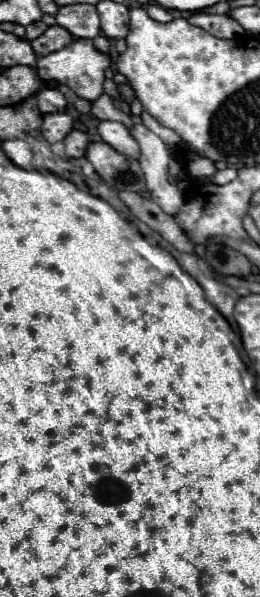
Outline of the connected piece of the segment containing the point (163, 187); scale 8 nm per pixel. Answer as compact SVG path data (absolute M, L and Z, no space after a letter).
M142 123L134 125L130 133L140 145L140 167L144 169L146 191L150 199L156 201L164 209L164 213L174 217L184 207L186 201L184 195L178 191L178 187L170 185L166 179L168 161L170 161L168 147L160 137L156 137Z

